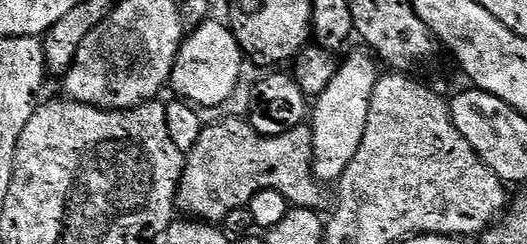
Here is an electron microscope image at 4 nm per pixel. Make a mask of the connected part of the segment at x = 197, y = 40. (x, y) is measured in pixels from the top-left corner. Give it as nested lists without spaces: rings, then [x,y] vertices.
[[[210,19],[182,40],[169,85],[177,92],[174,94],[180,100],[187,101],[190,105],[215,107],[229,99],[236,85],[243,81],[241,61],[243,62],[241,48],[228,24],[221,22],[220,25],[216,19]]]

